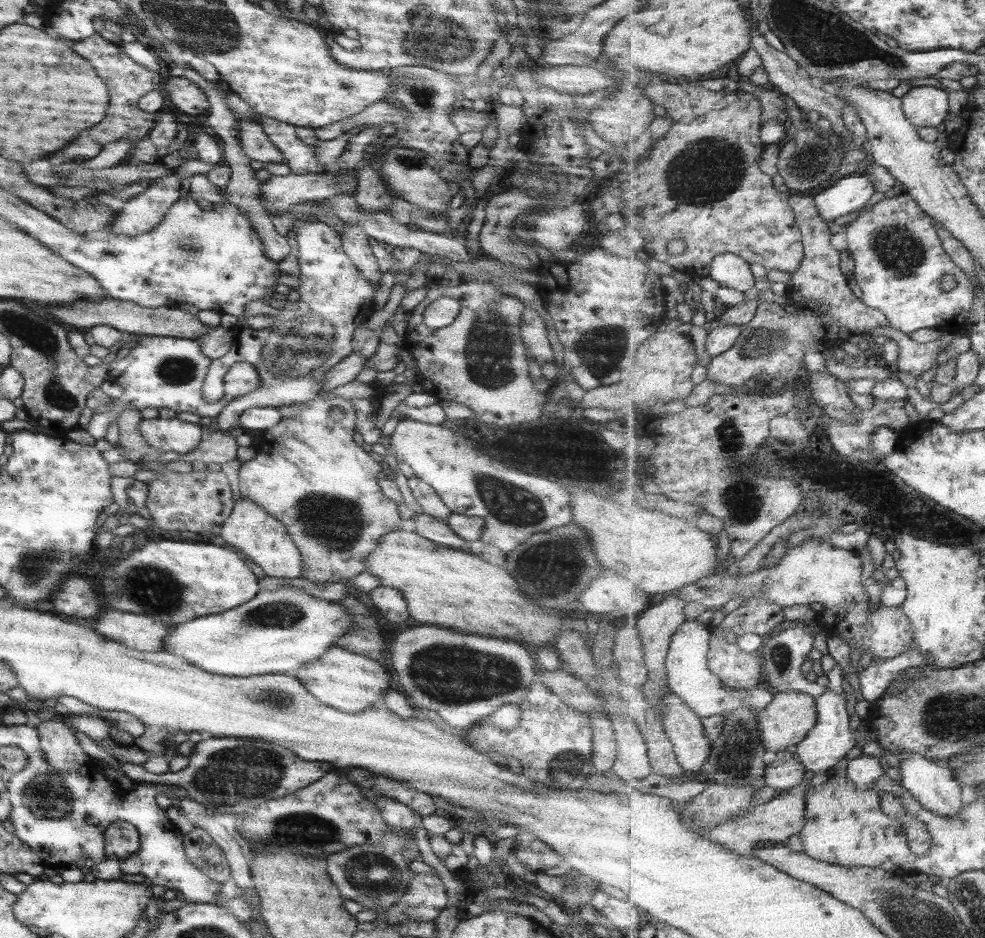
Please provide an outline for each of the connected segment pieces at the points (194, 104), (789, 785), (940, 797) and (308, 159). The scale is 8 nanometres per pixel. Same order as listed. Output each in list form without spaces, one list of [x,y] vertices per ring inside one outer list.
[[[169,76],[163,82],[171,104],[179,112],[189,114],[192,118],[204,115],[208,109],[208,100],[204,92],[194,82],[183,76]]]
[[[790,749],[768,759],[765,774],[766,784],[781,793],[788,792],[805,781],[807,769],[795,756],[793,749]]]
[[[905,756],[905,760],[897,762],[897,768],[902,775],[902,785],[913,793],[916,800],[933,813],[947,818],[957,817],[965,807],[961,800],[960,780],[955,776],[954,770],[946,765],[940,765],[938,761],[929,760],[925,756]]]
[[[258,115],[256,122],[260,124],[269,142],[282,154],[291,174],[315,174],[324,170],[324,165],[314,157],[315,146],[305,145],[297,138],[291,124],[263,115]]]

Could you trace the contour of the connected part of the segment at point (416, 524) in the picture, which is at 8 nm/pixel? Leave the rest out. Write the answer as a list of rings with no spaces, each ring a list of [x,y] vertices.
[[[417,513],[413,517],[413,530],[417,536],[444,547],[460,549],[465,543],[445,524],[445,521],[437,520],[425,513]]]

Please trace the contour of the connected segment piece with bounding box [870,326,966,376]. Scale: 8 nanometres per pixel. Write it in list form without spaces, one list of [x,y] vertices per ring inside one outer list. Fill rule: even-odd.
[[[890,326],[875,328],[871,330],[870,335],[871,338],[885,336],[887,339],[896,341],[899,346],[896,370],[919,376],[934,366],[938,366],[938,358],[942,350],[945,350],[955,337],[965,335],[965,333],[965,329],[955,334],[944,332],[938,340],[925,344],[915,342],[911,336]]]

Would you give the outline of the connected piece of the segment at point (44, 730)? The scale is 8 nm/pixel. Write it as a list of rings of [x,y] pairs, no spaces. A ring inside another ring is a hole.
[[[41,721],[34,730],[38,735],[39,749],[54,771],[76,771],[87,762],[87,756],[79,748],[66,721]]]

